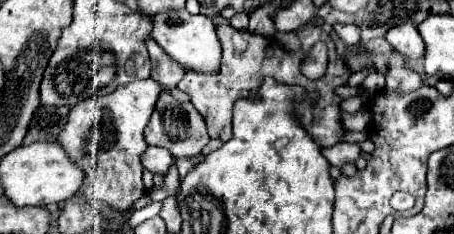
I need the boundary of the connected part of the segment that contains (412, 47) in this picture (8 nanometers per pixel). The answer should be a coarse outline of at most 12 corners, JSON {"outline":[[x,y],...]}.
{"outline":[[413,23],[391,27],[385,37],[409,59],[425,53],[425,43]]}

